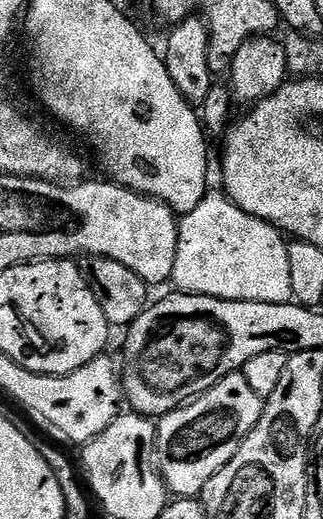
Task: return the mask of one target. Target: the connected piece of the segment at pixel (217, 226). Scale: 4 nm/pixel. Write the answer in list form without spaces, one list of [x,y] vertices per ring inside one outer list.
[[[210,190],[191,213],[180,216],[172,286],[186,295],[256,303],[290,302],[291,265],[284,234],[267,221],[243,213],[228,195],[217,191]]]

